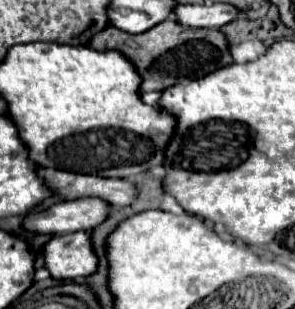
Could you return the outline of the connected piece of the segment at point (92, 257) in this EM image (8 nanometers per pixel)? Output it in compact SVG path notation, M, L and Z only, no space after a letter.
M72 232L64 236L54 236L44 246L46 262L52 278L74 280L88 278L98 270L98 256L92 246L90 232Z

